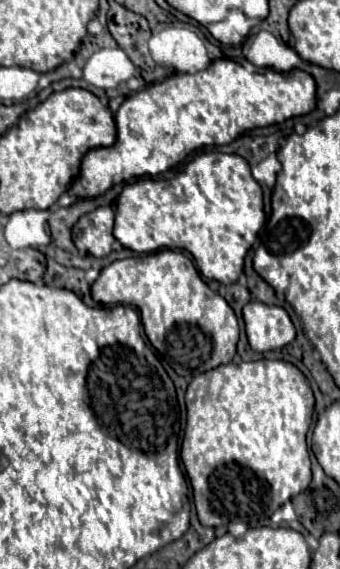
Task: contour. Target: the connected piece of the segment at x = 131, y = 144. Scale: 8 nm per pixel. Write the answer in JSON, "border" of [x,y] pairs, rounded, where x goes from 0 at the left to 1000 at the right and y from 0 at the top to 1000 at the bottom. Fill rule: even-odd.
{"border":[[[632,104],[609,121],[585,128],[515,128],[479,142],[450,146],[438,156],[397,163],[362,178],[350,195],[338,199],[344,216],[344,248],[326,258],[285,258],[268,262],[232,293],[226,311],[197,329],[197,343],[215,343],[226,353],[256,353],[303,343],[344,322],[409,315],[409,311],[456,311],[521,286],[532,286],[568,262],[603,255],[668,255],[709,234],[785,223],[803,216],[832,216],[856,206],[897,202],[926,192],[932,181],[932,149],[921,135],[897,125],[844,125],[815,128],[803,121],[750,118],[721,104]]]}

